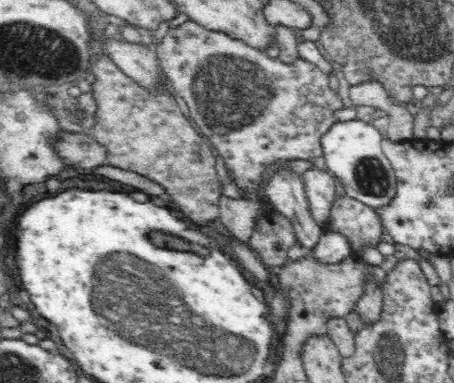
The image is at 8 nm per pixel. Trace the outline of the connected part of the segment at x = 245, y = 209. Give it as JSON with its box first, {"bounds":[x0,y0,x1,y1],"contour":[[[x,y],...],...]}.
{"bounds":[218,196,261,243],"contour":[[[222,196],[218,201],[218,207],[221,208],[219,218],[223,226],[234,238],[246,243],[249,237],[254,235],[255,216],[259,214],[261,207],[253,201],[227,196]]]}

